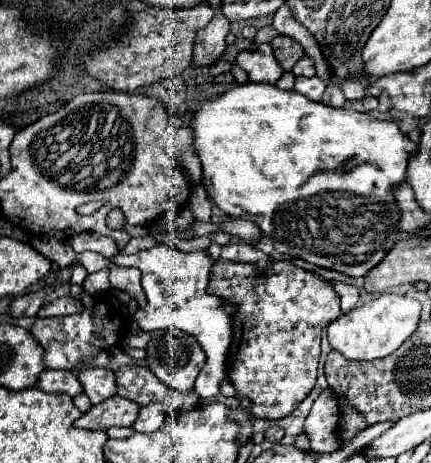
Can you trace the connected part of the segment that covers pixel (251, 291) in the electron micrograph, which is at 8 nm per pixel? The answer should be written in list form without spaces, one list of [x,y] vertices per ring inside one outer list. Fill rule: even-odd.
[[[269,258],[269,266],[259,274],[257,264],[217,260],[211,268],[211,278],[207,294],[215,294],[223,300],[229,300],[235,306],[235,332],[237,340],[231,342],[227,354],[227,378],[235,386],[235,396],[251,400],[251,412],[259,418],[277,420],[291,414],[301,400],[311,392],[317,378],[319,364],[319,342],[321,332],[331,324],[333,318],[341,316],[339,296],[321,276],[307,272],[293,262]]]

